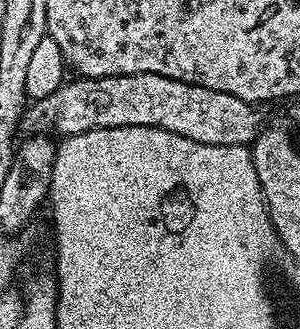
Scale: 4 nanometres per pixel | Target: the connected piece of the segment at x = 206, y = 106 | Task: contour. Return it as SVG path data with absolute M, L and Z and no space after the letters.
M124 74L123 76L105 76L104 78L70 78L63 82L52 94L43 100L33 101L25 109L20 121L23 129L30 134L50 134L59 132L65 138L84 134L97 128L115 128L116 126L152 126L192 138L192 142L204 142L210 146L253 145L260 131L255 105L224 94L220 90L208 90L208 86L196 86L176 78L164 78L160 74Z

